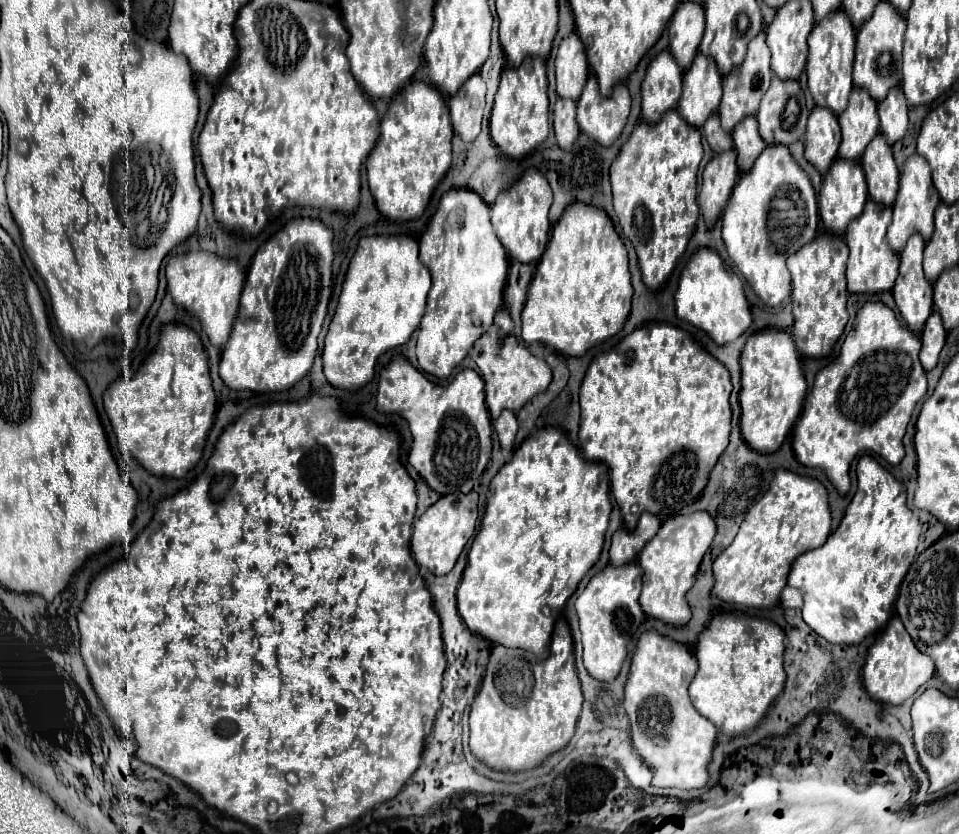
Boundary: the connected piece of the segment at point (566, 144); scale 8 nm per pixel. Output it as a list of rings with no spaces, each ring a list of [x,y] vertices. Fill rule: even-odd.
[[[559,98],[553,108],[553,130],[561,150],[571,150],[579,136],[579,126],[575,120],[575,102],[571,98]]]

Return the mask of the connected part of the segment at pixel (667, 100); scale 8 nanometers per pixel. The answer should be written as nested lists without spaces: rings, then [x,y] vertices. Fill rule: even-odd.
[[[663,50],[647,68],[641,96],[643,96],[643,120],[653,124],[659,122],[667,110],[675,108],[681,94],[681,78],[675,58],[669,50]]]

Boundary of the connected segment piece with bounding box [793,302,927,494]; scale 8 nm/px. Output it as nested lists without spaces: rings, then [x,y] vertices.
[[[867,302],[857,312],[855,330],[851,336],[845,338],[839,358],[821,372],[817,372],[815,386],[807,396],[805,408],[795,426],[793,450],[803,466],[819,468],[839,494],[849,492],[849,464],[853,462],[857,452],[871,450],[883,456],[889,464],[899,464],[905,456],[901,442],[905,436],[905,428],[909,424],[915,404],[927,392],[927,378],[919,362],[919,350],[921,340],[915,338],[909,328],[899,324],[895,312],[889,306],[881,302]]]

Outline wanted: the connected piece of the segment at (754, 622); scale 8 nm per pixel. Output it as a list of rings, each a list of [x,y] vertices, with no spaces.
[[[743,614],[713,616],[709,626],[701,632],[695,644],[699,670],[689,686],[689,694],[693,706],[709,718],[721,734],[733,738],[753,730],[781,694],[785,686],[785,644],[781,650],[779,640],[783,638],[785,634],[775,622],[747,618]]]

